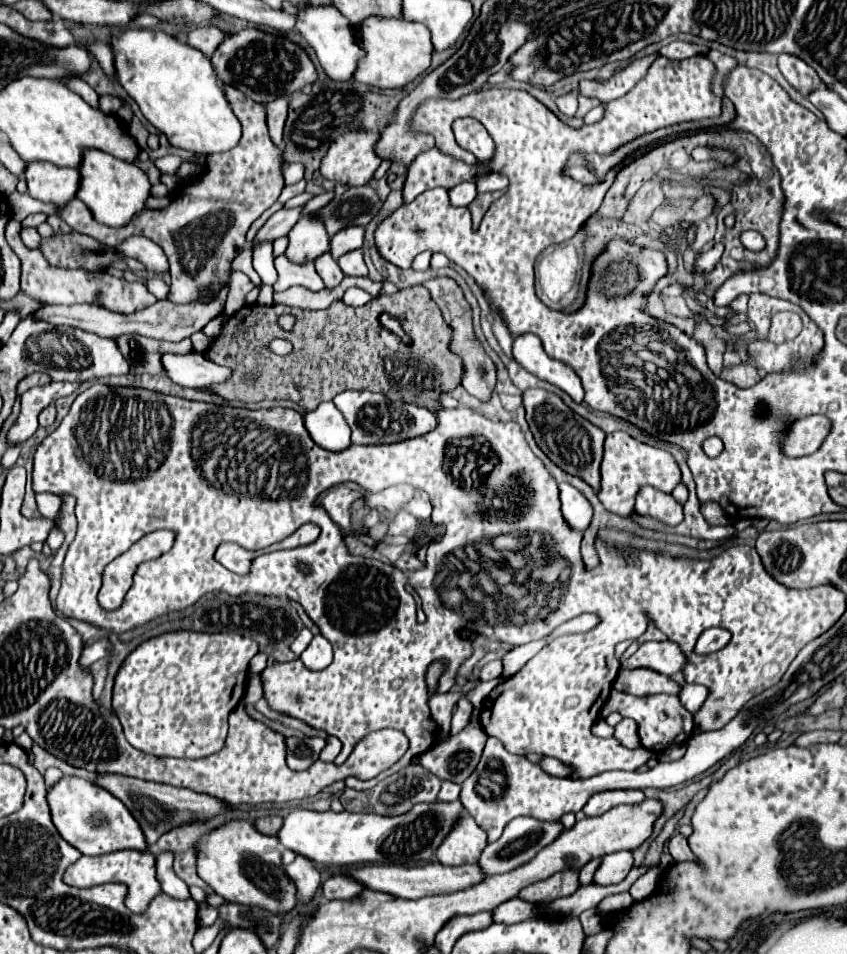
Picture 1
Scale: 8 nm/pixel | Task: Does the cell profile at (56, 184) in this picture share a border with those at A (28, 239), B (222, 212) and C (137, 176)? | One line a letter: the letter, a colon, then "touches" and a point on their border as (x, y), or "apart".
A: apart
B: touches (67, 205)
C: touches (80, 183)

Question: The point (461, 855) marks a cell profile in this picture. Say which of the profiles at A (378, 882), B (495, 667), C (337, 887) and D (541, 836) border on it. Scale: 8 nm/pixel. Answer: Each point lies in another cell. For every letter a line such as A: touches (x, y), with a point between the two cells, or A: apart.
A: touches (456, 865)
B: apart
C: apart
D: touches (482, 852)

